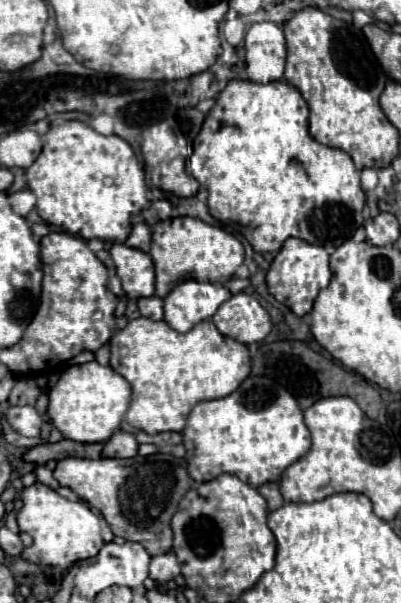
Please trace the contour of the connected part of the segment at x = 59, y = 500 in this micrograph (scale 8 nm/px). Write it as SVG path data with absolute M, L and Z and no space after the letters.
M34 484L30 488L24 488L20 496L24 500L24 506L18 514L18 526L22 532L28 532L34 538L34 544L22 552L24 560L44 566L68 568L78 560L96 556L104 546L100 522L96 514L84 504L70 502L44 484Z

